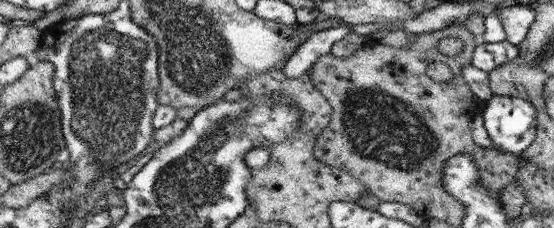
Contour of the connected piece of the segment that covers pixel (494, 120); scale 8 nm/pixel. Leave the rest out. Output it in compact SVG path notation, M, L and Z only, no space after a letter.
M493 96L482 111L484 128L493 141L492 148L505 154L521 155L531 148L538 136L538 118L535 105L524 99L509 96Z

